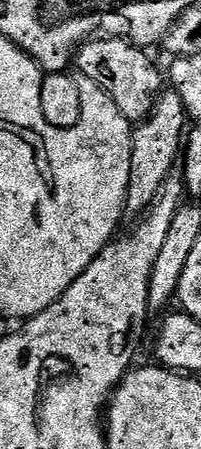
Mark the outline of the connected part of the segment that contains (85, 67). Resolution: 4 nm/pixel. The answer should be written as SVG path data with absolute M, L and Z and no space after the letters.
M94 37L82 43L75 56L75 68L82 80L99 85L111 101L115 101L115 109L127 117L131 125L141 123L153 112L157 98L163 90L163 71L149 60L148 50L136 47L128 39L112 37Z

